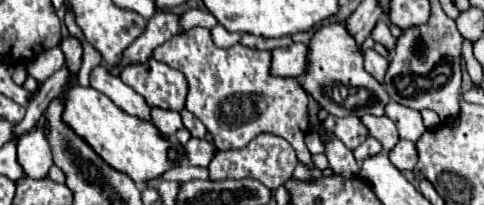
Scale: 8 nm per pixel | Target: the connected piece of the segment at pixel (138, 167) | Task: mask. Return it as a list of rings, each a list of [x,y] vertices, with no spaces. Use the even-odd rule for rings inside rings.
[[[75,86],[65,94],[65,112],[63,120],[79,134],[109,166],[127,174],[139,188],[145,188],[147,182],[163,176],[169,168],[179,166],[177,160],[169,160],[169,152],[175,150],[177,158],[185,158],[185,150],[179,142],[165,138],[157,126],[151,122],[131,116],[117,108],[105,94],[99,94],[95,88]]]

